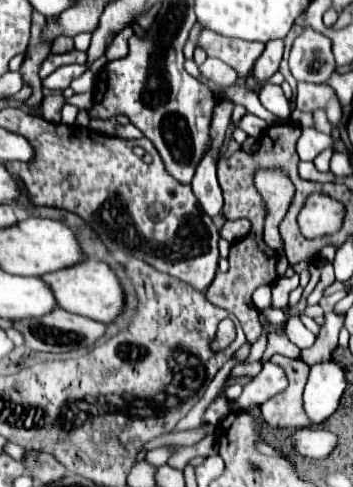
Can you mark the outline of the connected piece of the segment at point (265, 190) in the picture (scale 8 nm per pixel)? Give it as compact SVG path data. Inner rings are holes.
M258 169L254 175L254 187L260 193L260 197L264 199L266 205L266 217L264 217L264 241L270 249L283 250L284 241L280 239L278 233L278 225L282 221L282 217L288 211L288 205L294 197L294 185L288 179L288 175L280 169Z

